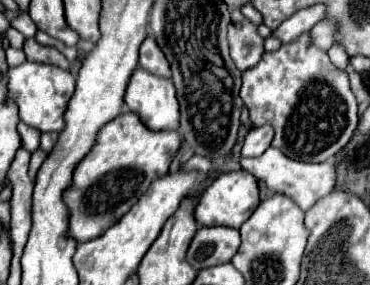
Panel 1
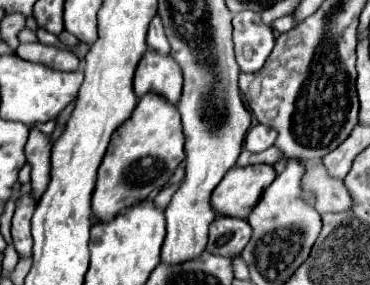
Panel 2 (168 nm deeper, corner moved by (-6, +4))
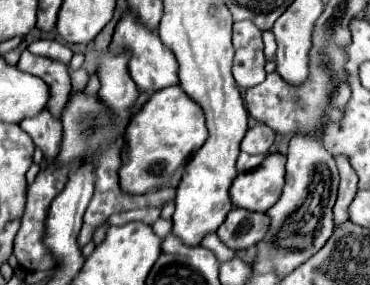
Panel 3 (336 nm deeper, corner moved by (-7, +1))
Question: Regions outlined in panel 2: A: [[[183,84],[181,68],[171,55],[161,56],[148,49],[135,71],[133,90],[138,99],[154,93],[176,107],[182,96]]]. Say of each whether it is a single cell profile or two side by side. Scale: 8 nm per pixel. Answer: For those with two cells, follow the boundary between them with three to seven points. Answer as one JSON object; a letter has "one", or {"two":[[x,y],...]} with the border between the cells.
{"A":"one"}

